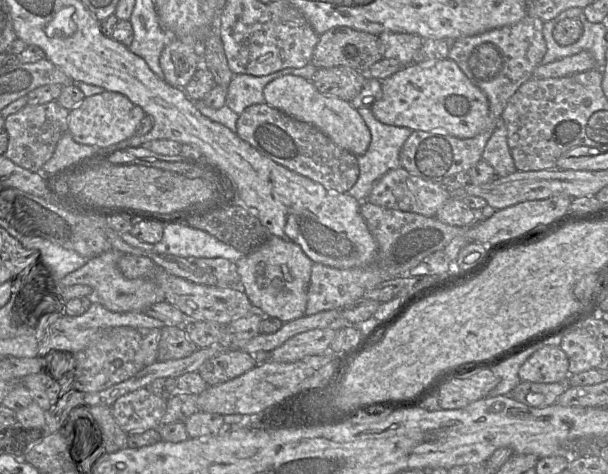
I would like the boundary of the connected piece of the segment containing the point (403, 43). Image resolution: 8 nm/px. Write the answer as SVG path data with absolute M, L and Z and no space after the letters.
M382 32L378 38L382 56L396 59L402 66L415 62L415 55L424 41L419 35L399 32Z

